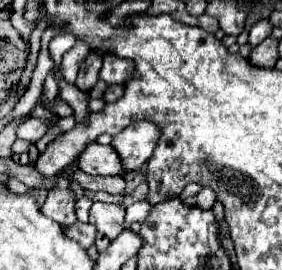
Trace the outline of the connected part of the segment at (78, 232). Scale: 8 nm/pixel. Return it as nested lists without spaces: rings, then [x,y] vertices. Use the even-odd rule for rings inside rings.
[[[76,222],[76,224],[68,226],[68,228],[64,228],[64,234],[66,234],[70,240],[78,242],[84,250],[88,250],[88,248],[94,244],[94,238],[96,238],[96,228],[94,228],[92,224],[82,224],[82,222]]]

